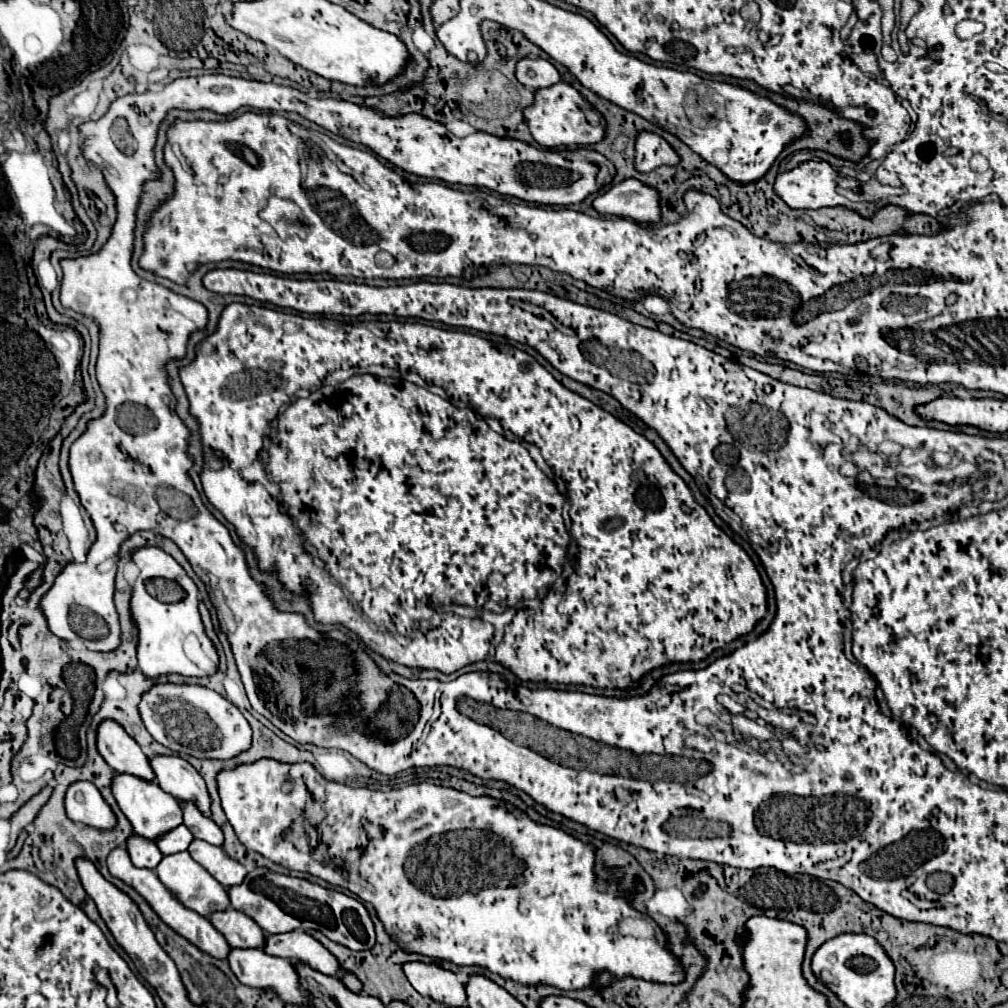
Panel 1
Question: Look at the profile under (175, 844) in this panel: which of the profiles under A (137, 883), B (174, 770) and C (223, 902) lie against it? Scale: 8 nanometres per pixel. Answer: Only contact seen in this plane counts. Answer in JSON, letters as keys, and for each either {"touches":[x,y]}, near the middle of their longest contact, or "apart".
{"A":"apart","B":"apart","C":{"touches":[175,852]}}

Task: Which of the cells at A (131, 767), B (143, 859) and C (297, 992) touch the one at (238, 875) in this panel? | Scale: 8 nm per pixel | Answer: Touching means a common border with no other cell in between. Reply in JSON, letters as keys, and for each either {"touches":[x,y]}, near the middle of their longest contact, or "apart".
{"A":"apart","B":"apart","C":"apart"}

